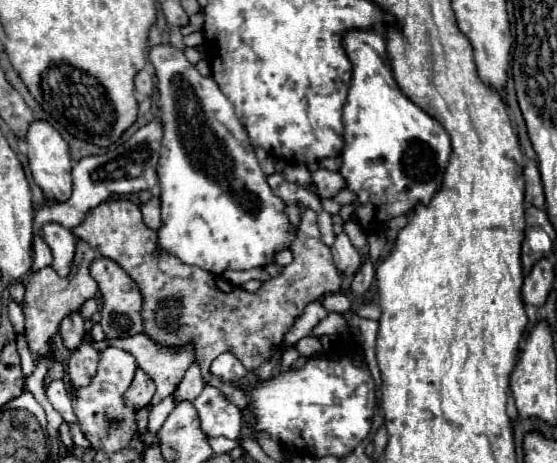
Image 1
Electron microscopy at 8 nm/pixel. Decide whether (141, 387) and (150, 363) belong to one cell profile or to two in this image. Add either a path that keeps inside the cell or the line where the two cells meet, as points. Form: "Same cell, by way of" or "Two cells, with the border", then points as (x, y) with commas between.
Two cells, with the border (138, 368), (142, 369), (142, 372), (145, 372), (146, 376), (150, 377), (150, 380), (154, 381), (156, 387), (149, 404)

